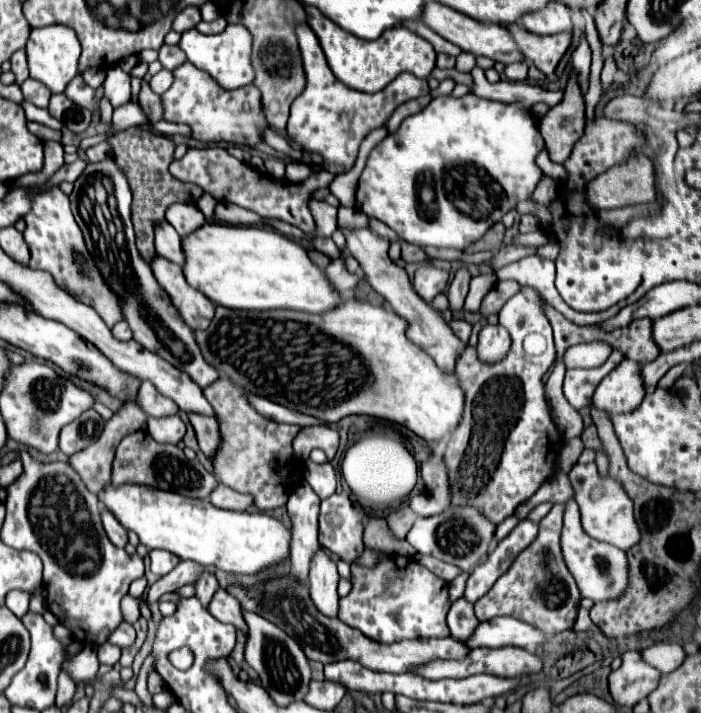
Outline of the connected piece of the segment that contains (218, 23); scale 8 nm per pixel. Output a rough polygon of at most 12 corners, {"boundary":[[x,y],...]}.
{"boundary":[[220,16],[214,22],[198,22],[202,34],[220,34],[226,20]]}

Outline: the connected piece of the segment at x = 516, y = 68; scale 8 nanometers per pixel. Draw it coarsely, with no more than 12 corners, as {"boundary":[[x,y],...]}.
{"boundary":[[508,64],[504,74],[510,80],[526,80],[528,64]]}

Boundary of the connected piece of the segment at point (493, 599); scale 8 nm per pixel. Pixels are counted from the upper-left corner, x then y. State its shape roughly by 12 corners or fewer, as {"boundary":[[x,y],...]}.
{"boundary":[[564,506],[474,604],[480,622],[574,626],[580,592],[560,552]]}

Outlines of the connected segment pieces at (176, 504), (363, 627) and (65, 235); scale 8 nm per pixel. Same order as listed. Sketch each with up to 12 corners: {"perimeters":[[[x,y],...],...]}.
{"perimeters":[[[142,484],[98,500],[148,550],[258,574],[290,552],[262,512]],[[358,562],[338,618],[378,642],[450,634],[448,582]],[[38,194],[26,220],[28,266],[96,308],[122,312],[104,284],[68,196]]]}

